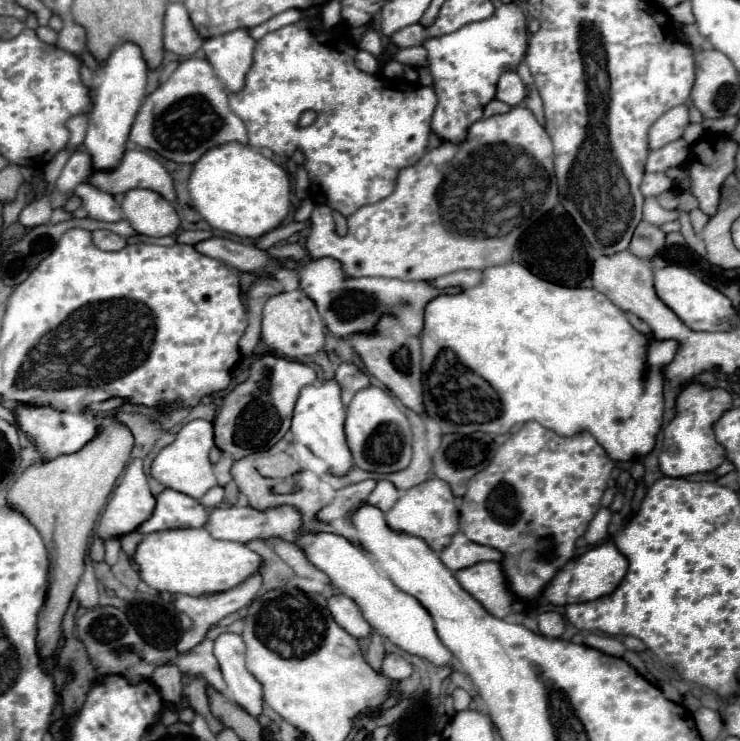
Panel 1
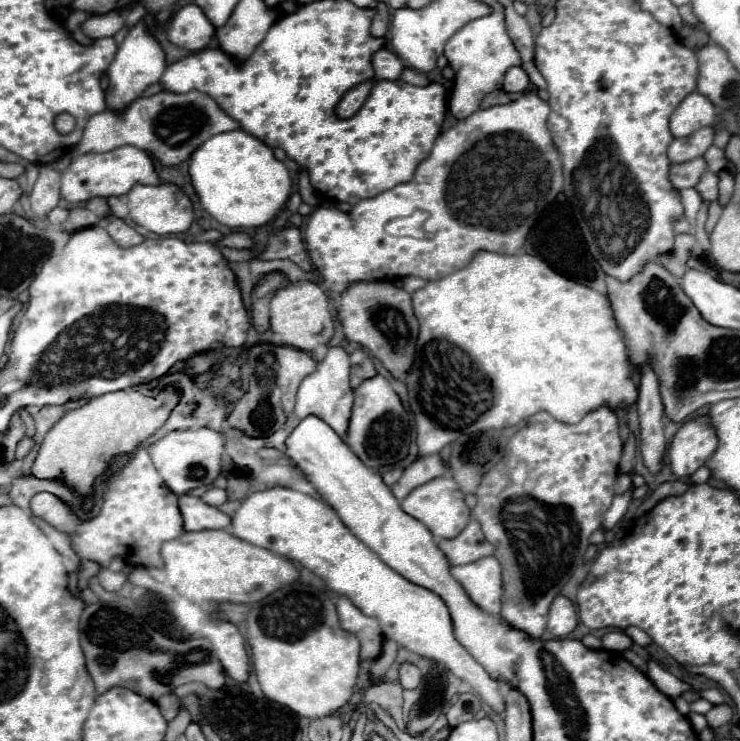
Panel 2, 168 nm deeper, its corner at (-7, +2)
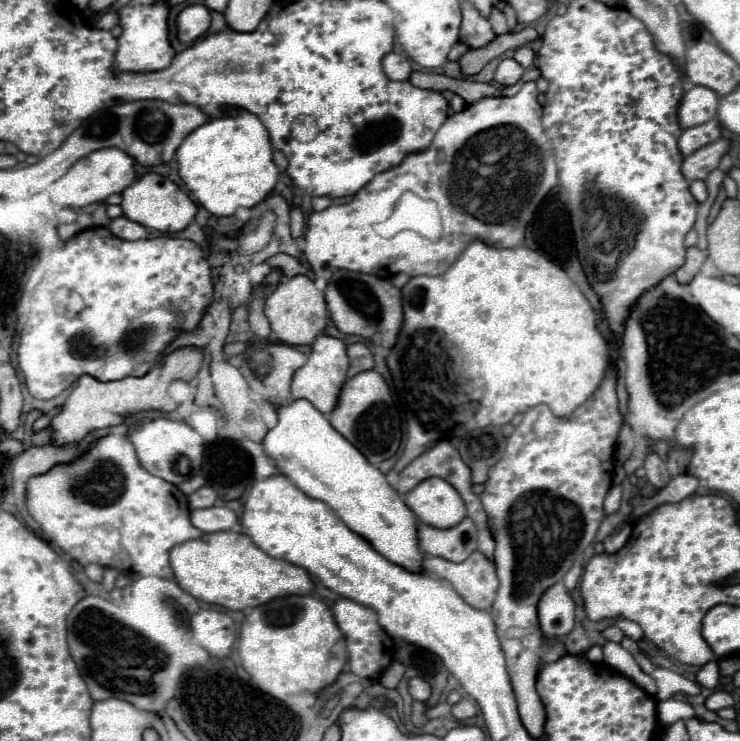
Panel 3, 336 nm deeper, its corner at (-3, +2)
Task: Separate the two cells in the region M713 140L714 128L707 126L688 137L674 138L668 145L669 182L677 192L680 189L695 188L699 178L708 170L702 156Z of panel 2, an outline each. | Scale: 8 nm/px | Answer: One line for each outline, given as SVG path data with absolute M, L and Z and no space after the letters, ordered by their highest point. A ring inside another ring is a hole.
M703 127L688 137L673 139L668 145L667 155L670 165L688 163L702 157L705 150L713 144L714 128Z
M698 157L688 163L670 165L669 182L677 192L680 189L695 188L699 178L708 170L706 161Z

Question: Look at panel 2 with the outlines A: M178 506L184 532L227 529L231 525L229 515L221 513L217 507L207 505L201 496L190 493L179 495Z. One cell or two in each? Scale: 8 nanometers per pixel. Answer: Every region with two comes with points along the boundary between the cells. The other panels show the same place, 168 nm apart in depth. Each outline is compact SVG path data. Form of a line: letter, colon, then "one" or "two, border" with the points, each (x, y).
A: one

